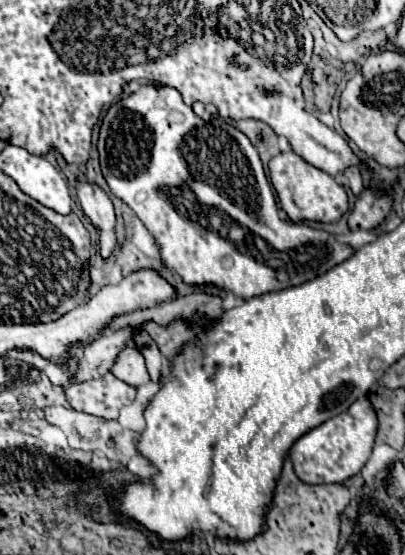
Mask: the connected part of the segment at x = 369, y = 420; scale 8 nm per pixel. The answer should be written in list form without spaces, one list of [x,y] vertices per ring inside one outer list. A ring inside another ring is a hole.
[[[368,396],[358,398],[346,412],[326,420],[294,442],[294,446],[290,448],[290,460],[294,464],[296,476],[304,484],[332,484],[354,478],[372,454],[376,424],[376,412]]]

